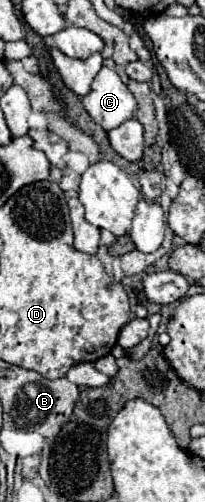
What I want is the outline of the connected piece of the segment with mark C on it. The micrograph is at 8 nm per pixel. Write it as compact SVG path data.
M102 66L92 82L92 90L82 98L84 110L104 130L118 128L122 122L134 118L136 100L120 80L116 70Z

